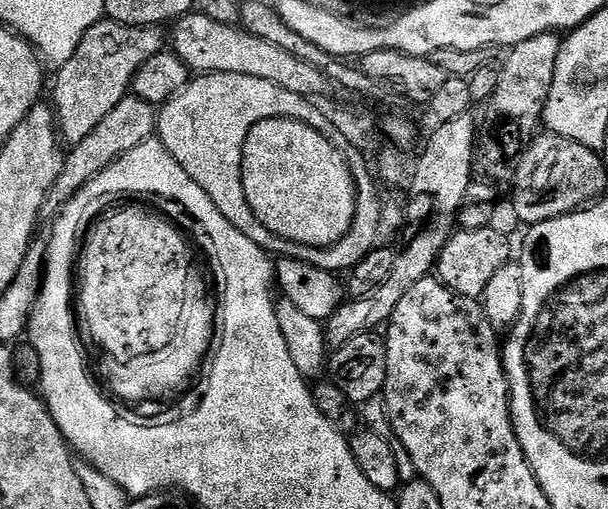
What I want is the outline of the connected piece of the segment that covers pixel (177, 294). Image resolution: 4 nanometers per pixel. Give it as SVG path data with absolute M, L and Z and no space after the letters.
M126 206L123 210L116 211L115 214L104 215L98 223L95 221L89 227L88 233L81 243L80 257L76 263L76 282L80 287L76 294L76 321L84 331L88 342L88 337L90 337L91 344L98 349L98 354L102 357L98 366L102 369L107 384L110 385L109 393L116 394L128 402L144 402L148 398L162 398L165 394L172 394L181 386L186 385L190 377L201 368L202 361L204 361L204 366L216 338L216 306L215 303L214 306L210 303L206 282L202 279L201 272L194 267L194 258L190 255L191 243L188 241L187 235L175 223L161 213L158 214L153 214L152 211L145 210L142 206Z

